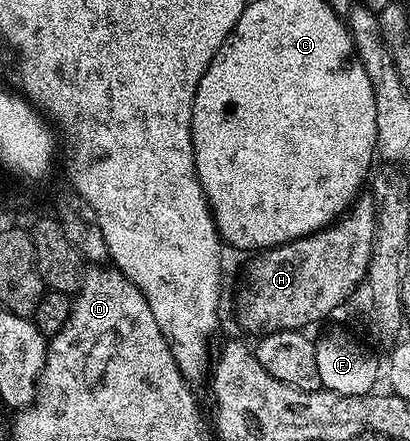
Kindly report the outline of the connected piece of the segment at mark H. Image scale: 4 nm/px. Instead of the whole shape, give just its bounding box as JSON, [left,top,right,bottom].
[235,194,375,334]

